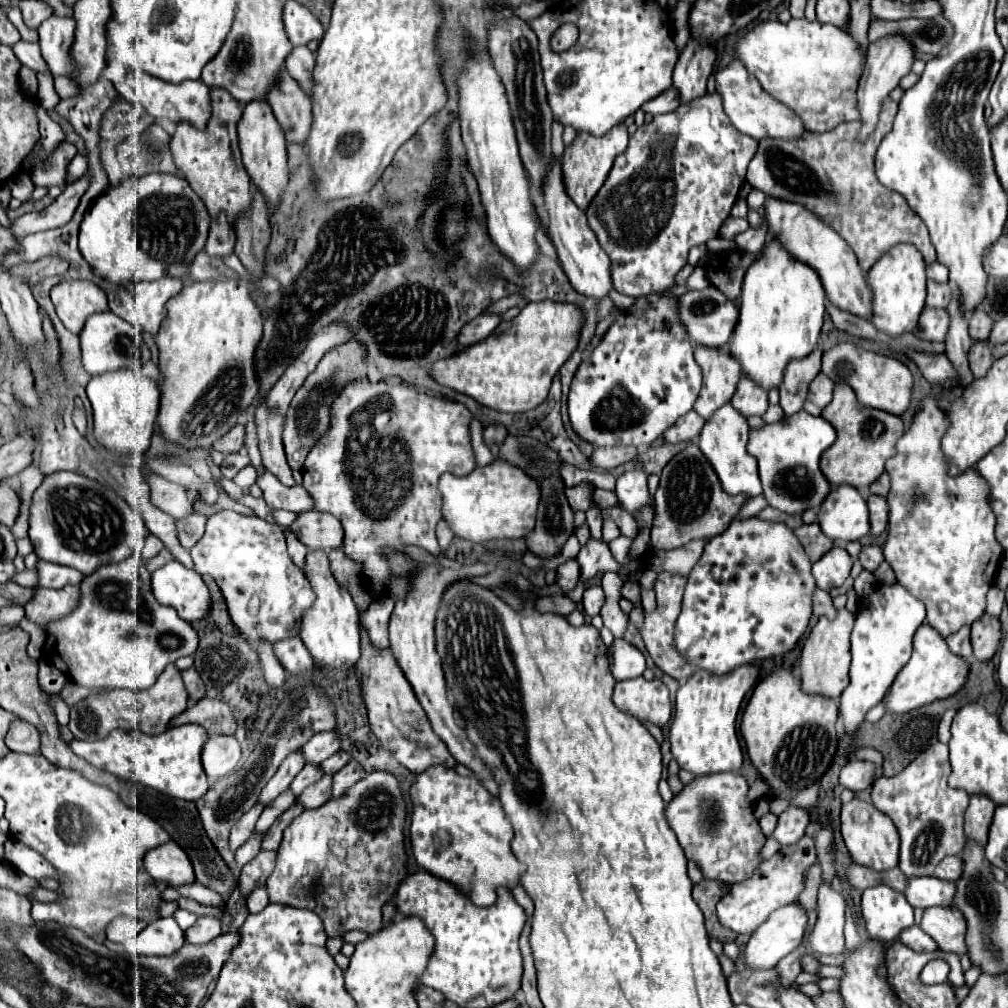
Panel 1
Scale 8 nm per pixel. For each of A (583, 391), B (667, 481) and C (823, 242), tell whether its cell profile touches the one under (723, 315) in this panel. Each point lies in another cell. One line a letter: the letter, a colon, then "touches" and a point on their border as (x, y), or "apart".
A: touches (680, 325)
B: apart
C: apart

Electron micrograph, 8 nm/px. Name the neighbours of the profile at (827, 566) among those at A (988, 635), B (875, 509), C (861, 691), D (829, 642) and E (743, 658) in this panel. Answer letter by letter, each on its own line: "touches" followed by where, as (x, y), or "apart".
A: apart
B: apart
C: apart
D: apart
E: touches (812, 575)

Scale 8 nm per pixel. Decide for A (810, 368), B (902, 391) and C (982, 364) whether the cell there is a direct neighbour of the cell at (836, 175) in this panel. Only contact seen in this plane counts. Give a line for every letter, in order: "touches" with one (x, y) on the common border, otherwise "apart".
A: apart
B: apart
C: apart

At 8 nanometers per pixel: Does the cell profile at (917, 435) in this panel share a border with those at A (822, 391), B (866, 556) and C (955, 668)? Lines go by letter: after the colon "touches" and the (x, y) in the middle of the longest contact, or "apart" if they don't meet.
A: apart
B: touches (882, 552)
C: touches (935, 630)

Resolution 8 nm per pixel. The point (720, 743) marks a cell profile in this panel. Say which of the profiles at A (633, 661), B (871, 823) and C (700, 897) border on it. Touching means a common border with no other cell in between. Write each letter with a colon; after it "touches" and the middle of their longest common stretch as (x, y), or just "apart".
A: apart
B: apart
C: apart

